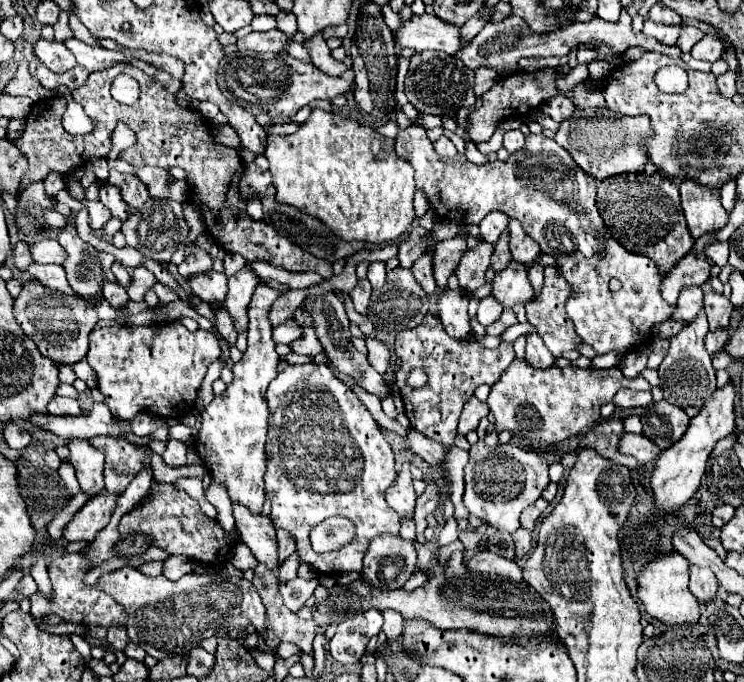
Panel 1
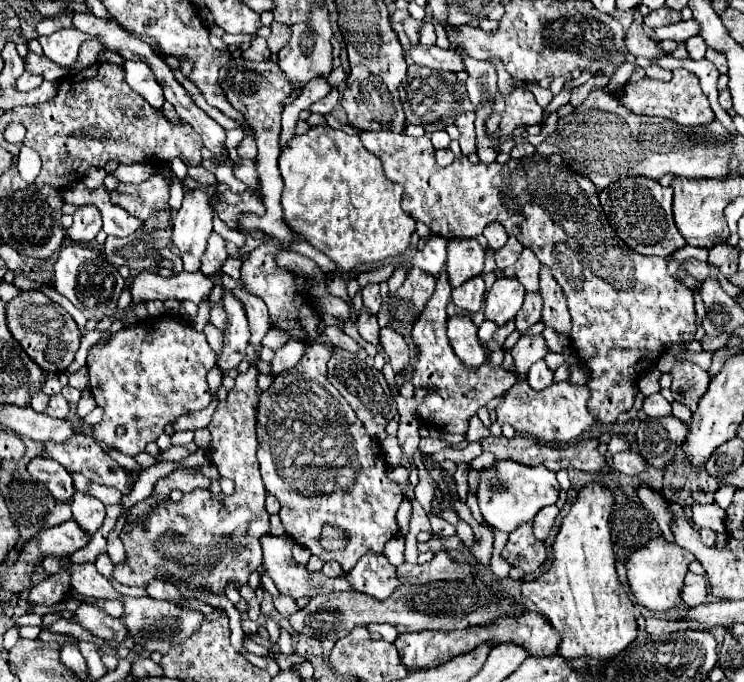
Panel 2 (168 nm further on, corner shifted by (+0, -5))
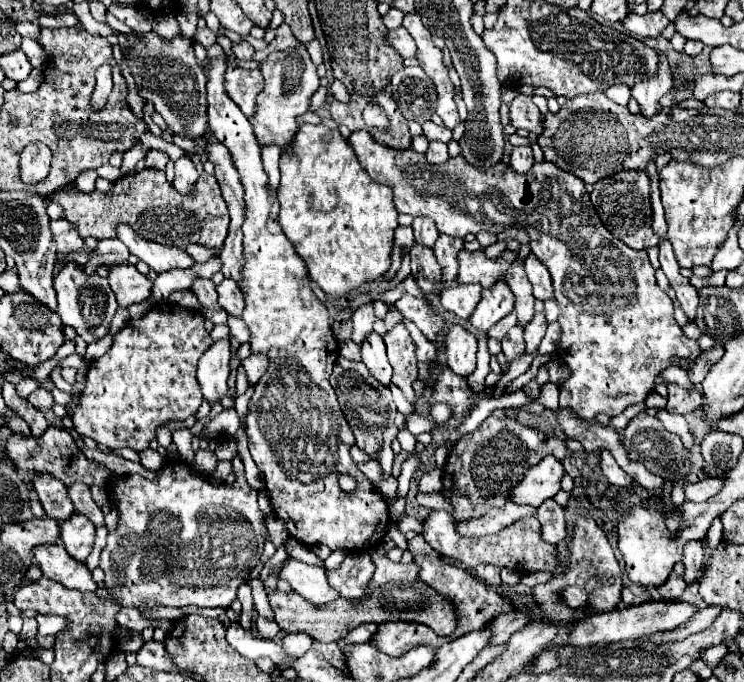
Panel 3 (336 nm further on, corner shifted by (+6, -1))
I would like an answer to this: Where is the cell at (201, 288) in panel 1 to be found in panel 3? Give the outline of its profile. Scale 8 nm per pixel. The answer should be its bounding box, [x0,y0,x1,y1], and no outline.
[108,264,152,308]

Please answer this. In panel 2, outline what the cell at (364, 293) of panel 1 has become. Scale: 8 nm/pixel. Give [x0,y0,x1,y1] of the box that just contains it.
[356,306,380,344]

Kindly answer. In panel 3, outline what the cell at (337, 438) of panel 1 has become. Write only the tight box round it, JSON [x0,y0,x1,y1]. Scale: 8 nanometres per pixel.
[208,54,388,550]

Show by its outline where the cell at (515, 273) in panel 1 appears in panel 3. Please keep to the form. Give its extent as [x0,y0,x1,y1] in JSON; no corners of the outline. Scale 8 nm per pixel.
[470,282,514,332]

